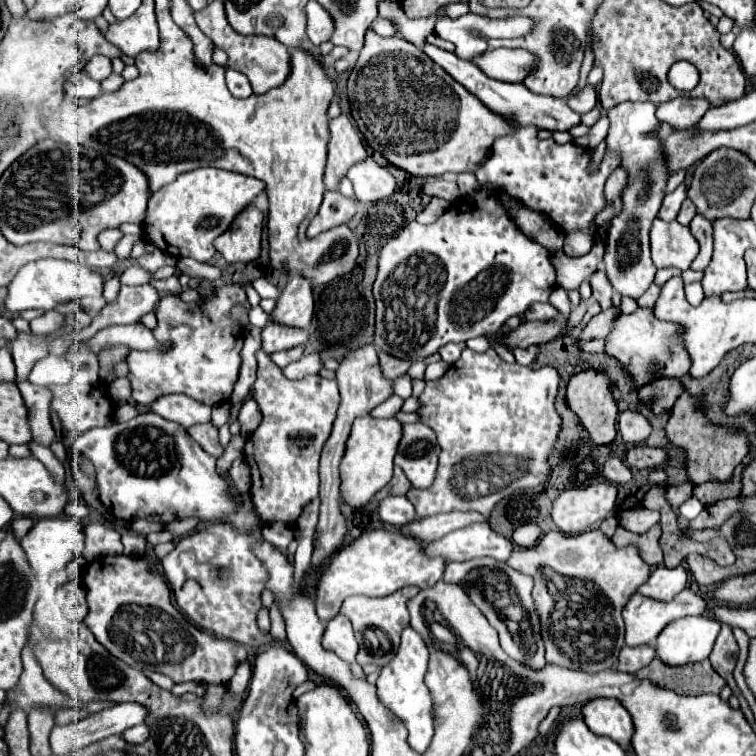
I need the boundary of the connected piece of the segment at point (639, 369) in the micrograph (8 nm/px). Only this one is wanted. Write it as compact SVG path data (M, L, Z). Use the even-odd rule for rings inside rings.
M637 308L633 314L623 314L611 336L609 344L605 348L605 354L615 356L633 376L635 386L643 386L659 376L675 376L681 378L691 368L691 356L683 346L683 328L673 322L659 320L653 310L649 308Z

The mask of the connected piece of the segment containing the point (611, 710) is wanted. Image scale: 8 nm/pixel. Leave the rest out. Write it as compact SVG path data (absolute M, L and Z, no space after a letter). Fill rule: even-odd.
M593 698L583 706L583 720L591 732L609 736L629 750L633 736L633 722L623 704L615 698Z

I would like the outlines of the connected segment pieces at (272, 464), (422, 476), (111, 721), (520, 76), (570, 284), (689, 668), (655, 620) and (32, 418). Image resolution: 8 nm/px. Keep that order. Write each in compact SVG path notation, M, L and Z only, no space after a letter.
M259 350L259 370L253 386L253 398L259 404L263 420L243 448L251 468L251 500L261 522L293 524L303 508L317 498L319 456L333 428L339 388L337 380L321 378L317 374L301 380L285 380L277 364L263 358L267 358L267 354Z
M421 422L403 424L403 438L399 442L395 464L405 472L413 488L425 490L433 484L439 466L439 454L441 446L429 426Z
M123 702L89 718L81 718L67 726L53 726L49 734L49 744L53 754L65 754L71 750L81 750L107 736L119 734L143 724L149 710L139 702Z
M497 48L487 50L477 60L473 60L487 76L503 82L523 82L525 76L537 66L539 58L527 50Z
M604 243L594 244L586 255L577 258L567 256L565 252L555 252L551 264L557 272L557 284L567 290L579 288L579 284L589 280L589 276L599 268L604 252Z
M655 658L647 668L635 672L635 676L649 678L657 686L671 688L681 694L703 694L703 692L719 694L719 690L725 686L725 680L711 668L709 660L685 666L669 666Z
M683 590L679 592L671 602L661 602L661 600L651 600L651 598L645 598L641 596L639 592L633 594L629 598L629 602L625 604L623 608L623 620L627 624L627 634L625 634L625 642L629 646L639 646L639 644L653 644L655 638L659 636L659 632L665 628L665 624L677 620L677 618L683 618L683 616L699 616L707 610L707 604L703 598L699 598L697 594L693 594L691 590Z
M27 380L17 382L17 388L25 400L25 406L29 408L29 426L33 428L33 440L49 446L51 440L55 438L55 432L49 420L49 406L51 406L53 394L47 388L33 386Z

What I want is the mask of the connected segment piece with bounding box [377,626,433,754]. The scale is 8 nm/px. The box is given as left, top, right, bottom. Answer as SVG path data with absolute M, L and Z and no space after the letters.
M407 626L401 634L401 646L399 646L395 658L385 668L381 668L381 674L377 678L379 702L385 708L389 708L405 724L405 728L409 732L407 742L419 754L423 754L427 750L427 746L433 738L431 700L429 700L429 690L425 688L425 682L423 682L423 676L427 670L427 658L429 658L429 652L427 652L425 642L411 626Z

